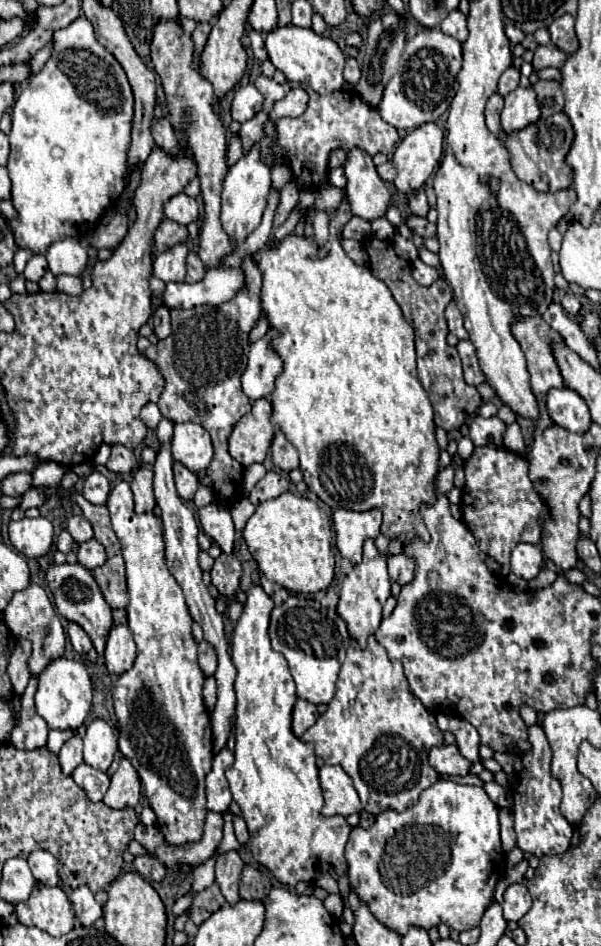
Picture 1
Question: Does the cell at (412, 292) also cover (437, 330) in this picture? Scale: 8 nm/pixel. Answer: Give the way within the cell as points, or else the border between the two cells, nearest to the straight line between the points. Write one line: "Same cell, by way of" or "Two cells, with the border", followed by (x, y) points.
Same cell, by way of (427, 310)

